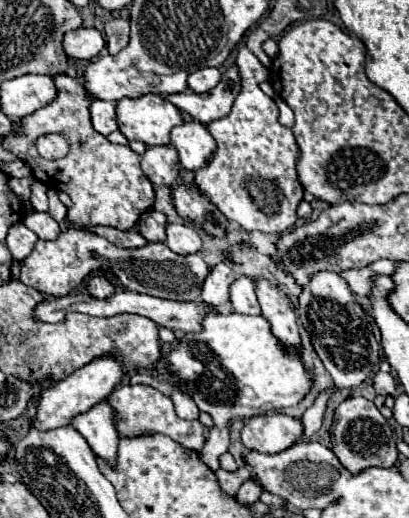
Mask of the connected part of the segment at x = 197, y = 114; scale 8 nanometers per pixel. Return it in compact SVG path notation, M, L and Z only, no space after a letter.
M233 65L223 73L223 79L217 83L213 93L199 95L199 93L187 91L187 93L167 95L167 99L173 105L177 105L181 111L189 113L201 125L209 125L211 121L221 119L231 111L231 105L239 89L241 89L239 71L237 71L237 65Z

